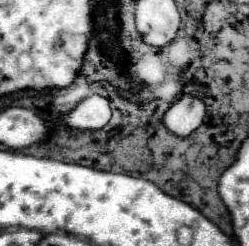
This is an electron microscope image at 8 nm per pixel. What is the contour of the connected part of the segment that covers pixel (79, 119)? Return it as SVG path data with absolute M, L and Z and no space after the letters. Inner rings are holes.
M89 96L85 98L75 110L63 116L67 126L73 130L99 130L103 128L111 118L111 108L107 98L103 96Z

